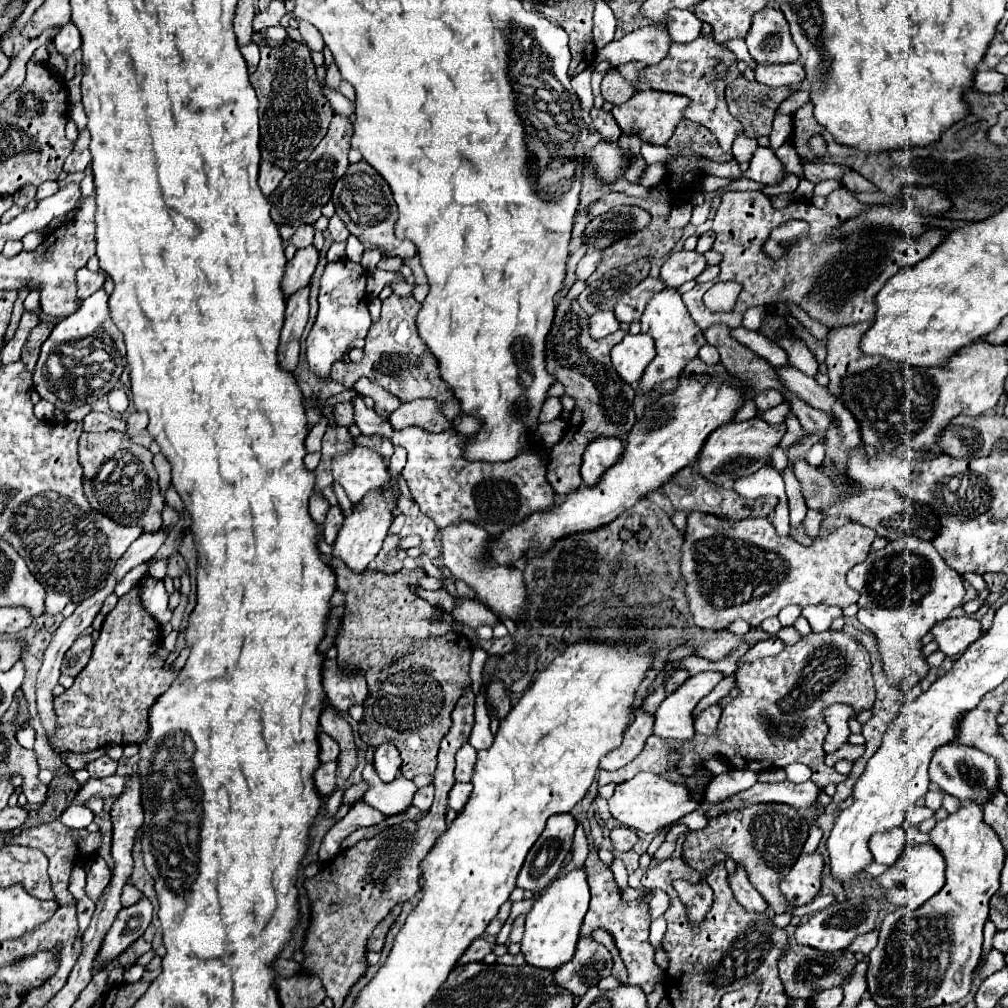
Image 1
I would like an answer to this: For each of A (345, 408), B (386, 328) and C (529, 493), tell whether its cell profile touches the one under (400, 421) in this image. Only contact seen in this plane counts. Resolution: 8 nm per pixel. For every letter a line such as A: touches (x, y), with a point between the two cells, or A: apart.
A: apart
B: touches (436, 405)
C: touches (417, 426)

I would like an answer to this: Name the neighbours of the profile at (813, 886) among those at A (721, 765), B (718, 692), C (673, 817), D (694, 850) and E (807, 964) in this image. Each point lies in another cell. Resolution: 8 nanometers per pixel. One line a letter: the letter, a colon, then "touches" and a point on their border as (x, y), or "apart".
A: apart
B: apart
C: apart
D: touches (782, 879)
E: apart

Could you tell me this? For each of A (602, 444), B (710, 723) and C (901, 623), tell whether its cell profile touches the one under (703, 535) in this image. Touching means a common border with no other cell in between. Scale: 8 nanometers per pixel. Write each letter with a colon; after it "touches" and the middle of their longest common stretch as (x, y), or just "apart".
A: apart
B: apart
C: touches (846, 578)

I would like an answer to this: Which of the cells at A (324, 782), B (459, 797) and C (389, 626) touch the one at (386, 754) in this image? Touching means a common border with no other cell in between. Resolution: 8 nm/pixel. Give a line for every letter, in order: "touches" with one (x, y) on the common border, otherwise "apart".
A: apart
B: apart
C: touches (398, 753)

